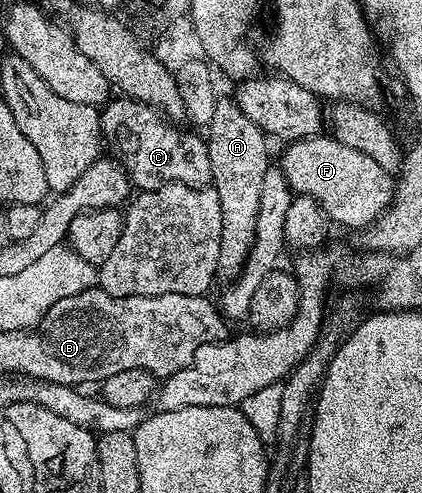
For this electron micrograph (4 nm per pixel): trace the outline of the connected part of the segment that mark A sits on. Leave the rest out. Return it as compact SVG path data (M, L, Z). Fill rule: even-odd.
M219 96L216 111L212 115L212 123L205 130L204 140L208 147L208 159L212 159L212 187L216 195L220 195L220 211L222 212L222 230L220 231L220 259L218 260L218 277L233 279L242 274L244 263L250 254L252 243L256 239L256 221L260 216L260 190L264 184L266 170L271 168L270 153L266 150L268 138L248 115L239 107L237 100Z

